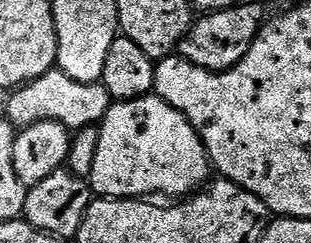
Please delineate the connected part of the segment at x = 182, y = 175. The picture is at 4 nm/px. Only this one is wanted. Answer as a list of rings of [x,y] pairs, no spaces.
[[[155,93],[137,99],[113,102],[99,128],[98,154],[94,156],[94,169],[90,176],[92,190],[97,196],[106,199],[160,197],[156,195],[188,197],[199,192],[209,182],[208,154],[194,125],[185,115],[178,113],[178,109],[162,101]]]

